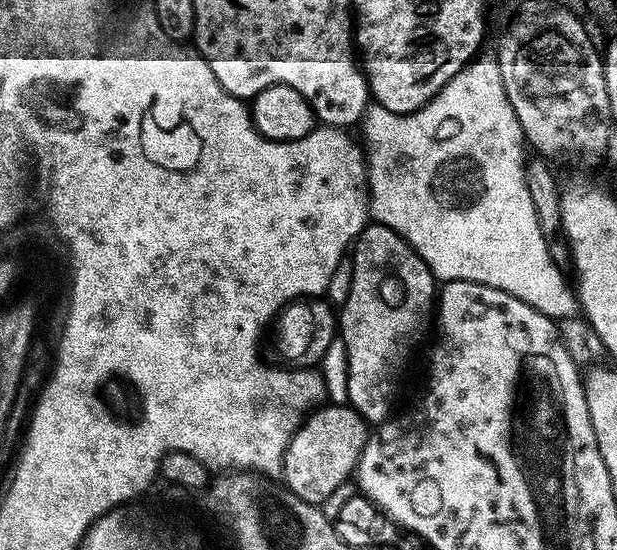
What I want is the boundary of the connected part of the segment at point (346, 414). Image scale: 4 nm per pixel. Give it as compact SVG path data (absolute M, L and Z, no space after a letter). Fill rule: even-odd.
M348 404L323 405L313 411L292 436L282 461L281 477L285 489L300 500L321 504L358 469L358 457L368 437L368 424Z

